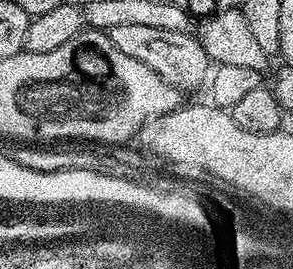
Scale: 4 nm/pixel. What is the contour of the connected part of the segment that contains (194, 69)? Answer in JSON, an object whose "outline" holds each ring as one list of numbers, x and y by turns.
{"outline":[[115,25,108,33,109,39,127,57,135,57,135,61,143,61,163,81,167,81,178,89,197,87,206,82,211,71,211,60,203,49,200,38,189,31,172,31,171,29,154,29,147,25]]}

